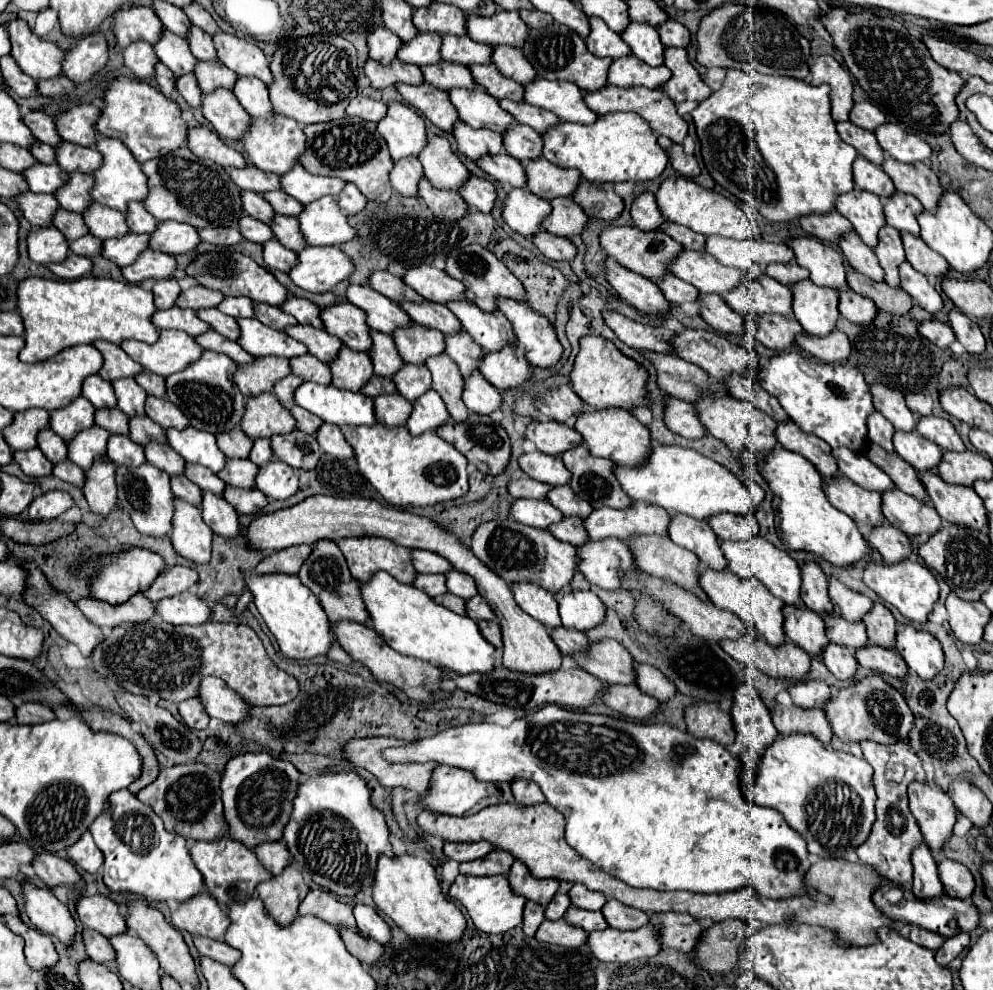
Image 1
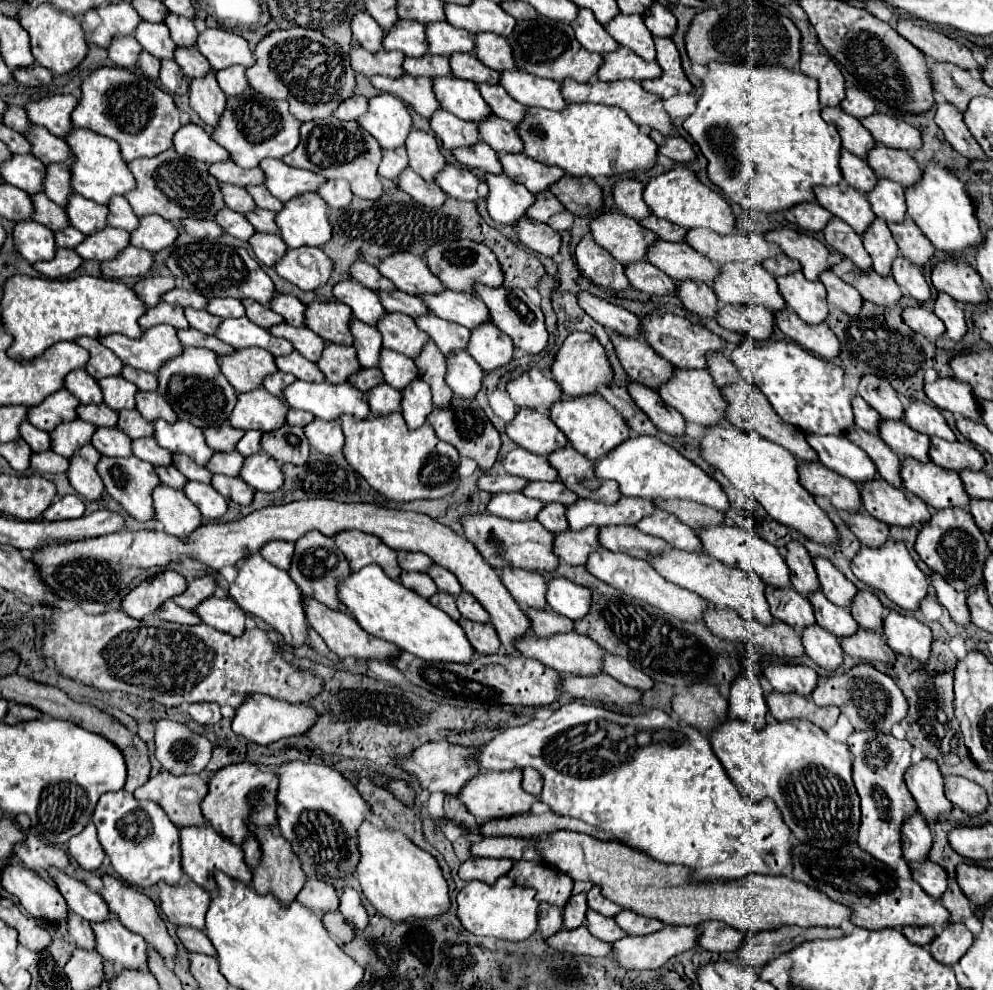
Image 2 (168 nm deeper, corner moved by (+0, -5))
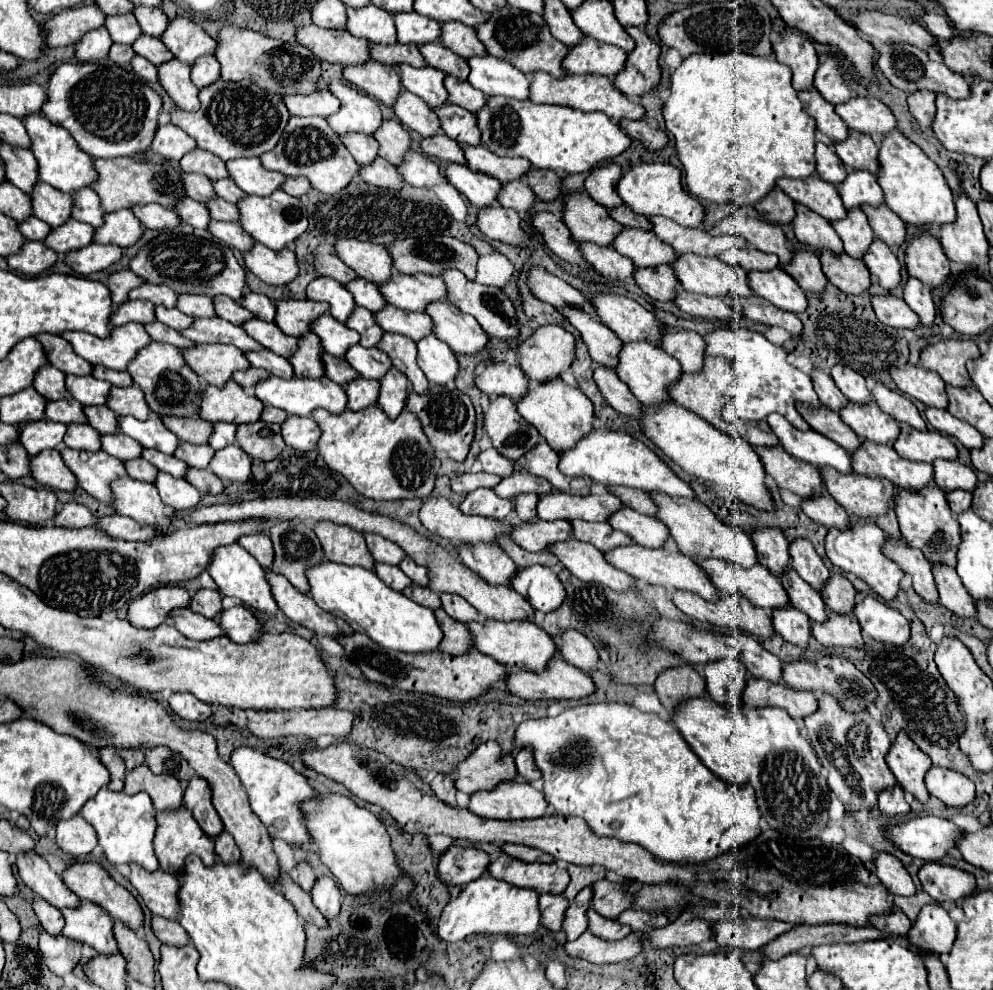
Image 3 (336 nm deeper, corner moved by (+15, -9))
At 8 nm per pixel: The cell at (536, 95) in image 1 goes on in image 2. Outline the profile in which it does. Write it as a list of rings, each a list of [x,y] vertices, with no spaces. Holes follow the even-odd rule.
[[[523,70],[515,72],[503,72],[499,84],[507,90],[507,94],[517,100],[523,106],[537,106],[547,110],[563,110],[569,106],[569,102],[561,94],[561,84],[555,80],[529,76]]]

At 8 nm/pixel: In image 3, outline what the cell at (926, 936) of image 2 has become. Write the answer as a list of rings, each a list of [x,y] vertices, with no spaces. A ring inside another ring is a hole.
[[[896,910],[896,912],[892,912],[892,916],[876,916],[876,920],[872,920],[872,926],[876,926],[878,930],[882,930],[886,934],[906,936],[912,922],[906,918],[906,914],[902,910]]]

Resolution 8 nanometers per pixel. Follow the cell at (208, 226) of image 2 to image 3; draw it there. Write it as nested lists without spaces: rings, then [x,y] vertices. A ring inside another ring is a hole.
[[[136,204],[136,208],[130,208],[130,210],[136,214],[136,218],[142,222],[142,226],[152,228],[152,230],[164,230],[164,228],[172,230],[180,222],[176,212],[166,210],[160,204],[144,204],[144,206]]]

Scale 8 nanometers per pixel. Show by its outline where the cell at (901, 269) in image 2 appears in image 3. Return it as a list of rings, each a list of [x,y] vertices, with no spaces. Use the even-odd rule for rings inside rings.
[[[876,238],[872,240],[870,248],[864,254],[864,262],[866,262],[870,274],[874,274],[878,284],[884,286],[886,290],[892,290],[900,284],[900,280],[902,280],[900,262],[882,240],[876,240]]]

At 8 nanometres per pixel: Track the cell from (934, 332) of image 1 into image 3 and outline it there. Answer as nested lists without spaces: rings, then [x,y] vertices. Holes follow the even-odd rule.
[[[884,294],[884,296],[870,296],[870,304],[880,318],[880,322],[892,326],[892,328],[916,328],[920,324],[918,316],[904,304],[902,298]]]

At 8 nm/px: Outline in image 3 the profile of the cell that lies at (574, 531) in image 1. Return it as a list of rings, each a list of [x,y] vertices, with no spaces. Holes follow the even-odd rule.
[[[522,494],[514,498],[514,510],[522,522],[530,522],[536,518],[536,504],[538,504],[536,494]]]

